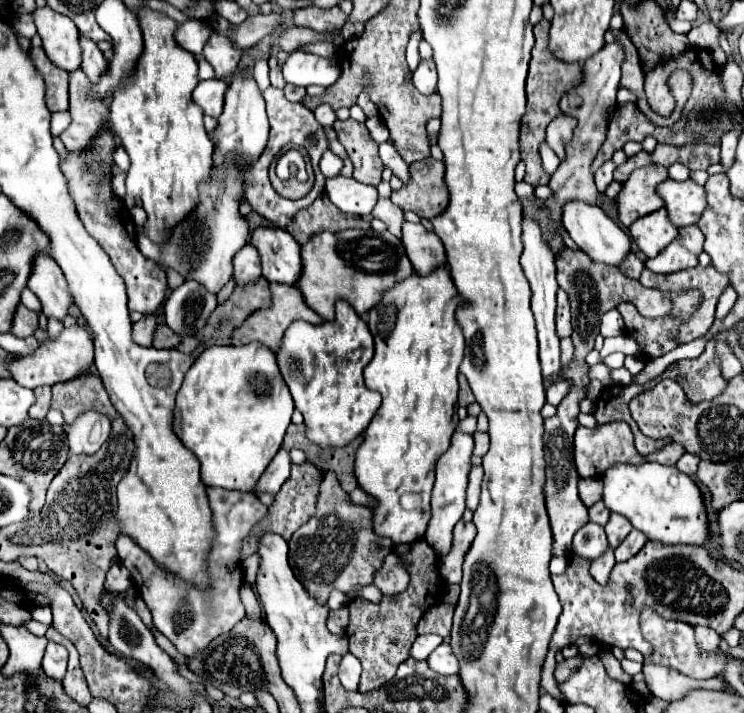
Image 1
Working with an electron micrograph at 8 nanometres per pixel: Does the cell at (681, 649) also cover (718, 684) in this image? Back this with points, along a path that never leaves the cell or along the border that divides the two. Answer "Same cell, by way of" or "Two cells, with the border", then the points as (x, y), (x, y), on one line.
Two cells, with the border (645, 662), (671, 667), (673, 670), (679, 671), (681, 674), (687, 675), (689, 678), (699, 680), (711, 679), (714, 677), (722, 677)

